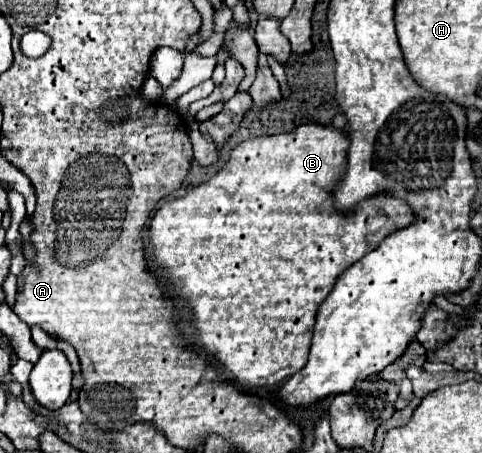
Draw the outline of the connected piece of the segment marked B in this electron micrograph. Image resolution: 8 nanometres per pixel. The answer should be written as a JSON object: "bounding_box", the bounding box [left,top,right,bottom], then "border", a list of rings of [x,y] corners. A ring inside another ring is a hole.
{"bounding_box":[149,123,415,389],"border":[[[315,123],[301,125],[301,127],[297,127],[289,133],[281,133],[281,135],[261,135],[261,137],[247,139],[239,147],[233,149],[227,165],[215,177],[211,177],[211,181],[207,181],[199,187],[191,187],[185,197],[171,199],[171,201],[163,203],[151,221],[151,237],[149,239],[151,239],[155,261],[169,271],[171,283],[181,291],[181,295],[191,305],[191,309],[195,313],[195,323],[197,323],[195,341],[199,341],[201,351],[205,351],[213,361],[217,361],[221,367],[231,371],[237,377],[237,385],[241,385],[245,389],[271,387],[279,381],[289,379],[289,375],[295,375],[297,371],[301,371],[301,367],[305,367],[305,359],[309,355],[317,307],[323,303],[323,299],[327,299],[337,277],[345,269],[349,269],[355,261],[359,261],[363,255],[373,251],[373,247],[377,247],[387,235],[391,235],[397,229],[405,229],[405,227],[409,227],[409,223],[415,221],[413,209],[399,197],[393,197],[391,193],[373,195],[371,199],[357,203],[357,207],[353,207],[353,211],[337,211],[335,209],[333,189],[337,187],[337,183],[341,181],[341,177],[347,171],[347,151],[349,151],[349,137],[345,135],[345,131],[339,131],[331,125],[327,127],[327,125],[315,125]]]}

